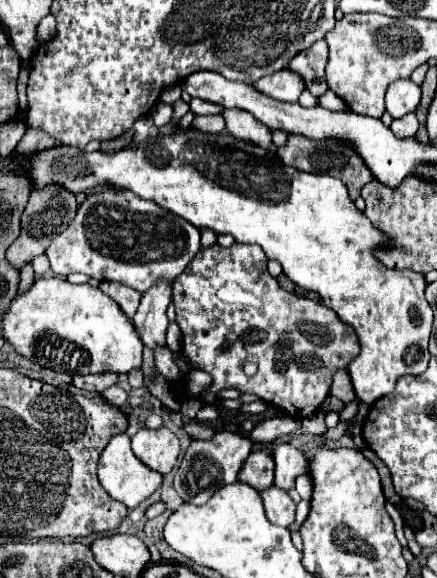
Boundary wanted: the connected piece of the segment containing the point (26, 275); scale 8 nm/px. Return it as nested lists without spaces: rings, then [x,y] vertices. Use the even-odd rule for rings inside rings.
[[[31,262],[29,264],[23,264],[23,268],[21,268],[21,282],[19,282],[19,292],[25,292],[29,286],[31,286],[31,282],[35,280],[35,272],[33,272],[33,266],[31,266]]]

